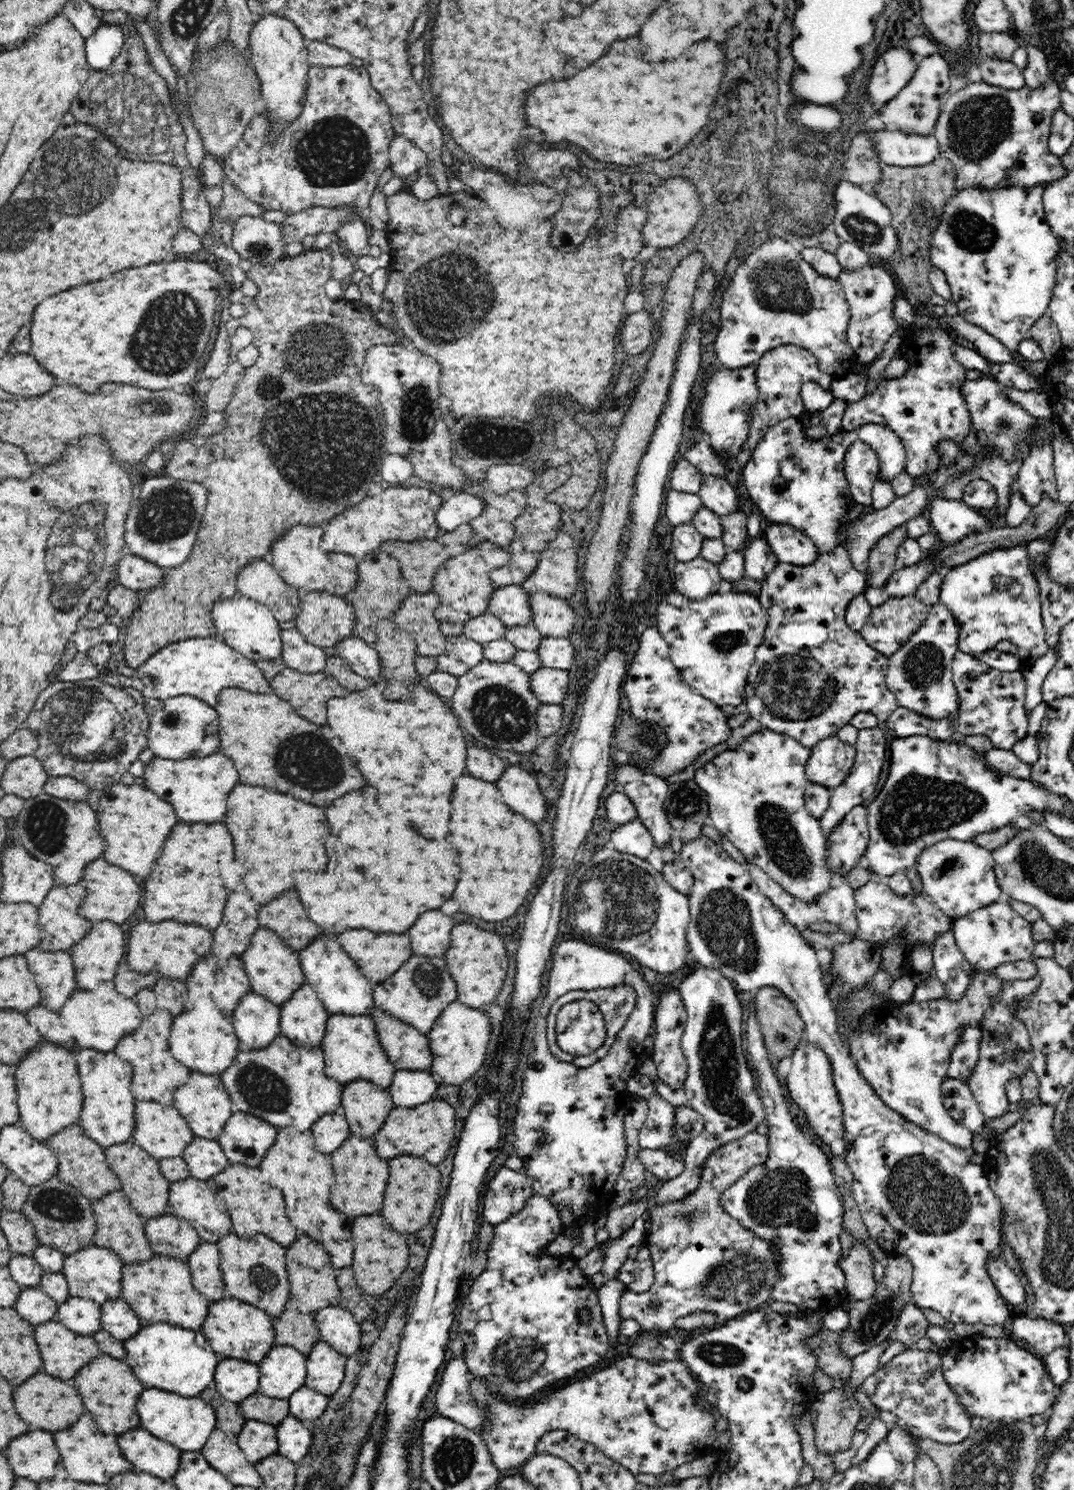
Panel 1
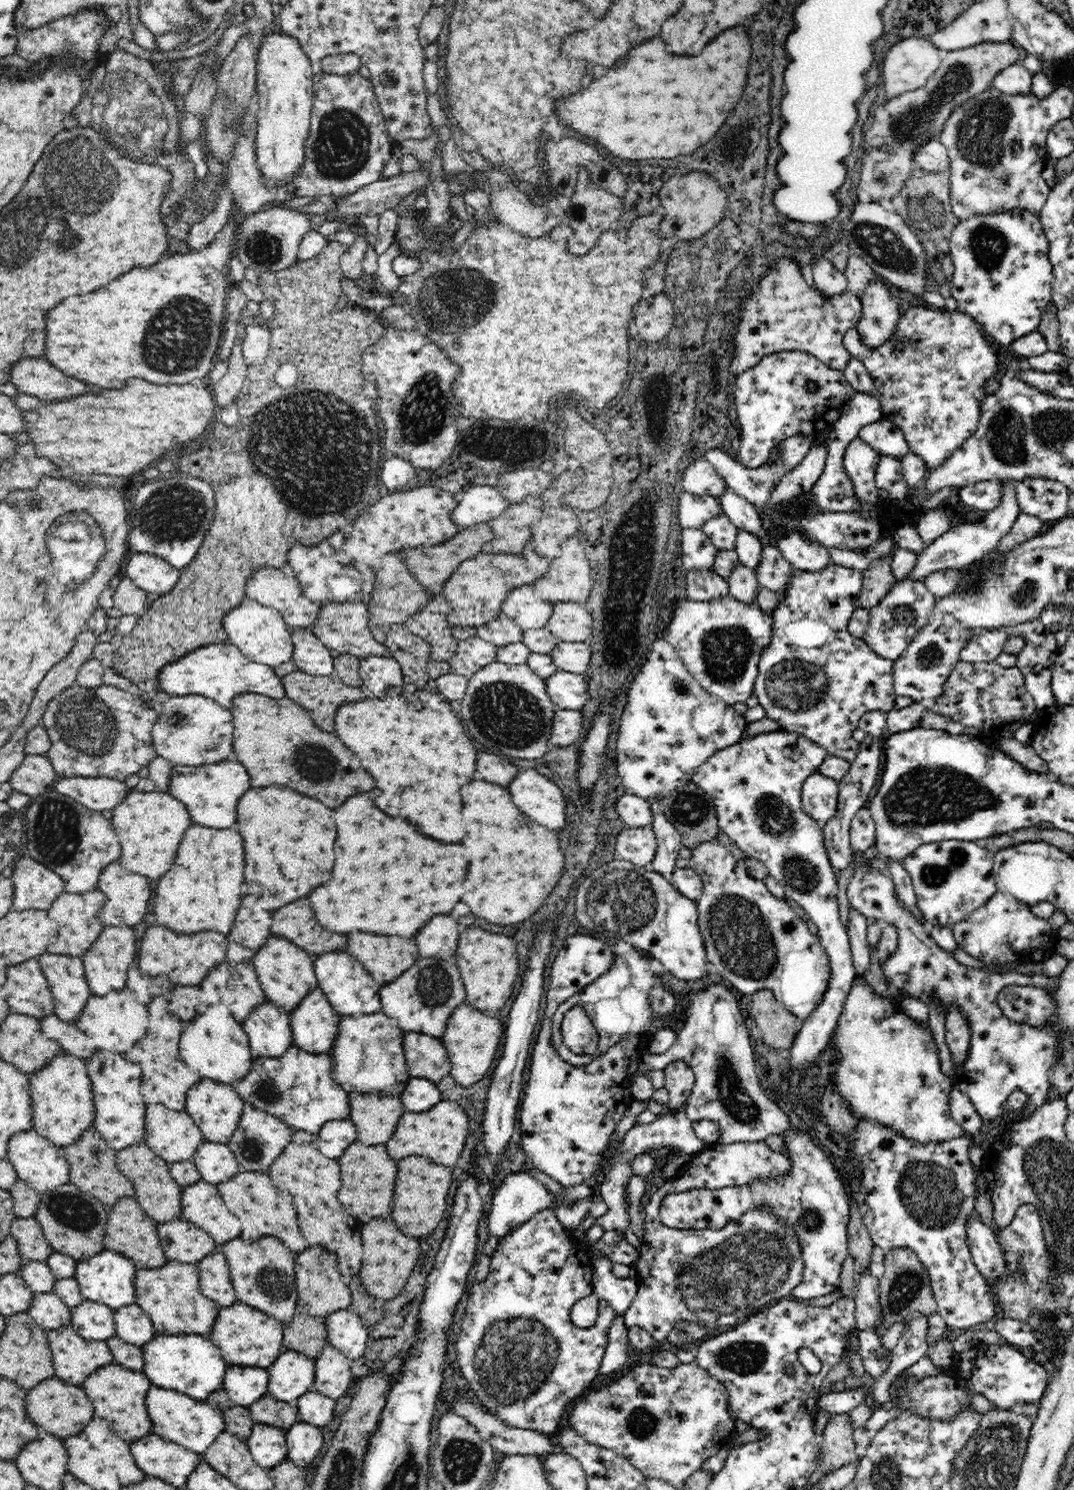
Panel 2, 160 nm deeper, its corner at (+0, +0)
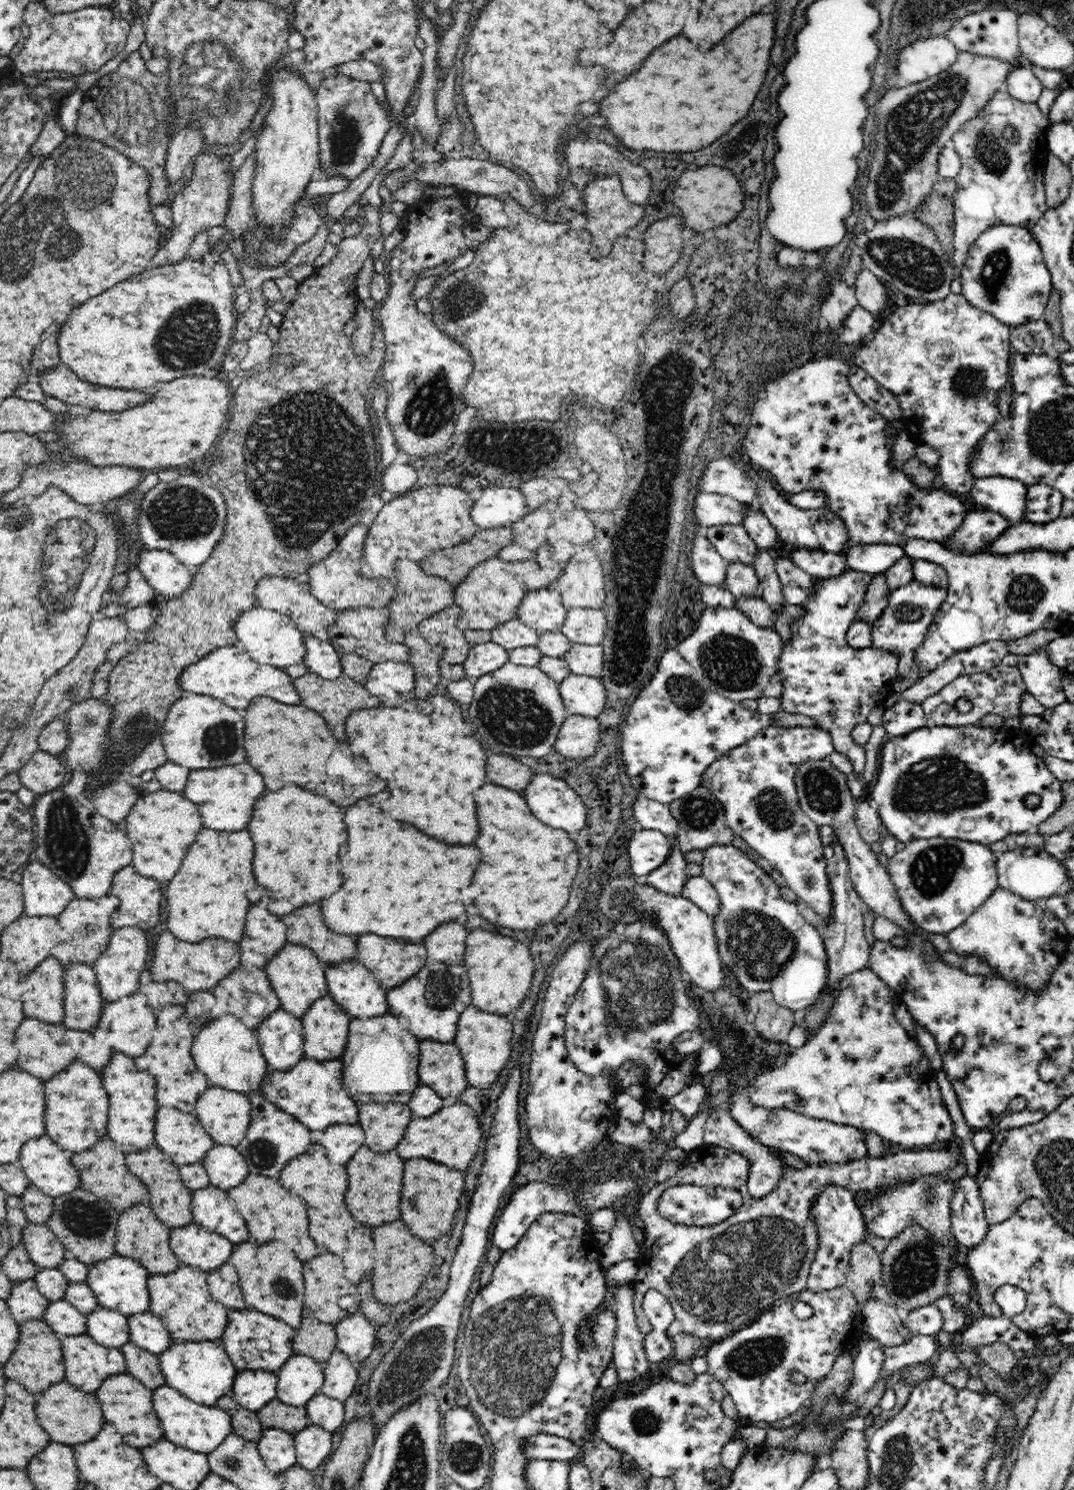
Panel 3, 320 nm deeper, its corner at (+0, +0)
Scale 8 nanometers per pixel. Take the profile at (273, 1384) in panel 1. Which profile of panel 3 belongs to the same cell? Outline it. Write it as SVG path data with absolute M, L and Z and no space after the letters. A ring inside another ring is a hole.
M292 1354L275 1374L278 1377L278 1382L275 1383L275 1396L284 1404L294 1407L305 1406L312 1396L321 1392L324 1382L323 1372L324 1363L316 1362L304 1354Z

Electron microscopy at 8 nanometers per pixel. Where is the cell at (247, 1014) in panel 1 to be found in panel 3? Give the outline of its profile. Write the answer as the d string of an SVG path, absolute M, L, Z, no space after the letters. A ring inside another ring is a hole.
M280 1007L266 1015L254 1032L269 1070L290 1070L306 1058L302 1022Z

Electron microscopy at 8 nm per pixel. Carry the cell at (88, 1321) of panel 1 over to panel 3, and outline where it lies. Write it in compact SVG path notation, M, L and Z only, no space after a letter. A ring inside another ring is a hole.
M100 1307L96 1312L88 1314L86 1334L102 1346L118 1349L130 1343L128 1317L120 1311Z

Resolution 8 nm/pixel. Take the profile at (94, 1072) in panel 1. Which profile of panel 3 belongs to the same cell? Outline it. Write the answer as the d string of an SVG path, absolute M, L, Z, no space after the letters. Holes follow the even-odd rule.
M120 1052L112 1054L107 1066L99 1070L99 1076L107 1092L108 1138L125 1154L154 1147L155 1114L159 1106L154 1098L154 1076L148 1071L138 1070L134 1058Z

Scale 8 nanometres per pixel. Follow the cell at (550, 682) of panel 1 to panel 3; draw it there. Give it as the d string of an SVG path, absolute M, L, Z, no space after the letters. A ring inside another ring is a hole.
M570 673L558 690L567 714L596 718L604 710L607 690L600 678Z

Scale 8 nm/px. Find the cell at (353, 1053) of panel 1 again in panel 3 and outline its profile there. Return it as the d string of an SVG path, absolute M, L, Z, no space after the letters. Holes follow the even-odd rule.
M390 1012L386 1015L368 1018L352 1018L347 1034L346 1048L340 1056L342 1062L342 1084L344 1090L355 1101L366 1103L408 1103L412 1092L420 1082L419 1068L419 1039L410 1033L406 1023L400 1017L394 1017Z

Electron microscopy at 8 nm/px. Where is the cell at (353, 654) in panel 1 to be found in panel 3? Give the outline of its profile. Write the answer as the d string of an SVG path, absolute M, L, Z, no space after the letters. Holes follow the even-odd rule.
M386 661L374 663L365 687L384 706L398 706L401 697L413 695L414 667L409 662Z

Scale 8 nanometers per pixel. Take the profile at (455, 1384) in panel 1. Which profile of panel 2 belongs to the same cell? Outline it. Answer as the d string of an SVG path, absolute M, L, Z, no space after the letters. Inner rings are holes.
M461 1396L460 1400L456 1399L450 1411L466 1417L472 1426L476 1427L478 1435L502 1454L508 1456L528 1454L542 1458L561 1450L553 1436L540 1431L508 1426L493 1414L474 1407L471 1401Z

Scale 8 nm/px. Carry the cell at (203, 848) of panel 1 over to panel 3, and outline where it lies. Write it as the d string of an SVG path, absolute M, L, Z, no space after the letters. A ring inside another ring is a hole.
M202 828L196 842L190 846L180 872L168 882L166 894L166 920L168 930L184 942L198 942L198 938L226 938L238 942L242 938L242 926L246 924L246 910L250 908L250 900L246 898L244 880L254 878L250 858L254 858L254 842L250 842L250 832L216 832Z

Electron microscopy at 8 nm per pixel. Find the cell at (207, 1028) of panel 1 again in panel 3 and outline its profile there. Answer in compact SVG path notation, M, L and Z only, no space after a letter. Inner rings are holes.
M224 1012L196 1030L190 1044L192 1061L196 1069L207 1076L211 1085L245 1095L252 1090L259 1090L263 1076L269 1069L258 1048L258 1037L255 1035L253 1028L246 1027L244 1023L238 1021L238 1018Z

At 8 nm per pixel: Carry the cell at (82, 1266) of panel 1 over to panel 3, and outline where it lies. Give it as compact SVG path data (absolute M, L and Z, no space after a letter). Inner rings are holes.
M115 1253L110 1258L103 1259L102 1262L89 1265L85 1282L90 1286L95 1300L101 1307L120 1311L128 1317L130 1314L142 1314L149 1310L146 1288L148 1276L147 1269L140 1261Z

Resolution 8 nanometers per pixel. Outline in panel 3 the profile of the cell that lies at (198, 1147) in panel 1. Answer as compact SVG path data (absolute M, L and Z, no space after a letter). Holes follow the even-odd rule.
M215 1144L203 1155L201 1163L210 1184L223 1191L238 1186L250 1173L246 1159L230 1145Z

